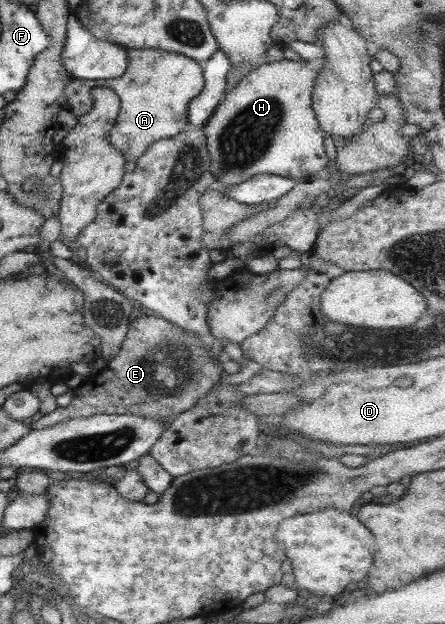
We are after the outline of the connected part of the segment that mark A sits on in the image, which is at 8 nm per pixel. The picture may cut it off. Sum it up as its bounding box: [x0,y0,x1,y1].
[62,47,204,163]

